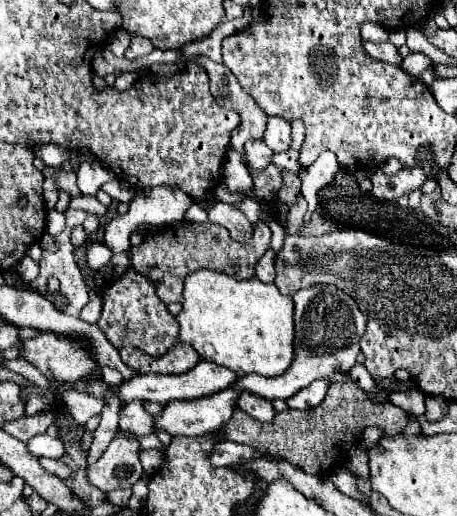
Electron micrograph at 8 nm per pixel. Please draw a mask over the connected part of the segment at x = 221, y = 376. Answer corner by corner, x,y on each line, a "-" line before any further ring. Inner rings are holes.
198,361
198,365
186,373
180,375
158,375
158,373
146,373
146,375
134,375
132,381
122,381
120,387
112,387
112,393
122,401
128,403
132,399
138,401
156,401
156,403
170,403
176,399
196,399
196,397
208,397
222,389
228,389
228,385
236,381
236,373
230,369
222,369
220,365
214,365
212,361

